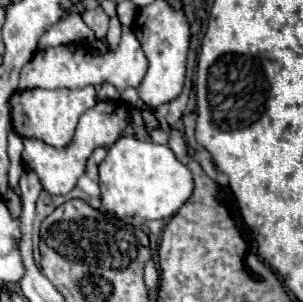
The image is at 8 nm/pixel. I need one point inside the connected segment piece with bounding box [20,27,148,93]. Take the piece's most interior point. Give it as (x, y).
(71, 66)

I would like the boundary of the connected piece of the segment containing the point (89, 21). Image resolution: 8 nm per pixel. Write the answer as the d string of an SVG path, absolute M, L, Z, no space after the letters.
M96 7L96 9L90 9L90 11L82 11L82 19L96 33L96 37L104 37L106 35L108 15L104 13L102 7Z

